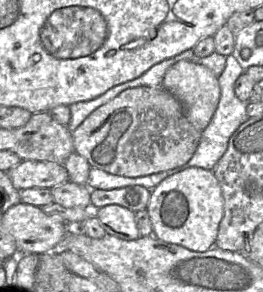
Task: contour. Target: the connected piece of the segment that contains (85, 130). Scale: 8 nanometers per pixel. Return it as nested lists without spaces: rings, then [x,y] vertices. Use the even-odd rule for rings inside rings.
[[[163,87],[130,88],[94,110],[72,132],[74,152],[85,157],[90,166],[124,177],[142,177],[185,165],[193,157],[202,132],[187,119],[181,102]]]

